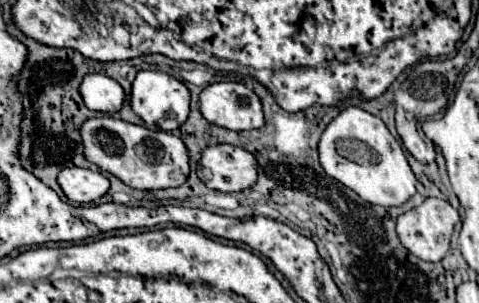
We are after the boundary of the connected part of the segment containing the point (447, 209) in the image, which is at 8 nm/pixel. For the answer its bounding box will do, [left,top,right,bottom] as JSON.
[397,199,459,263]

